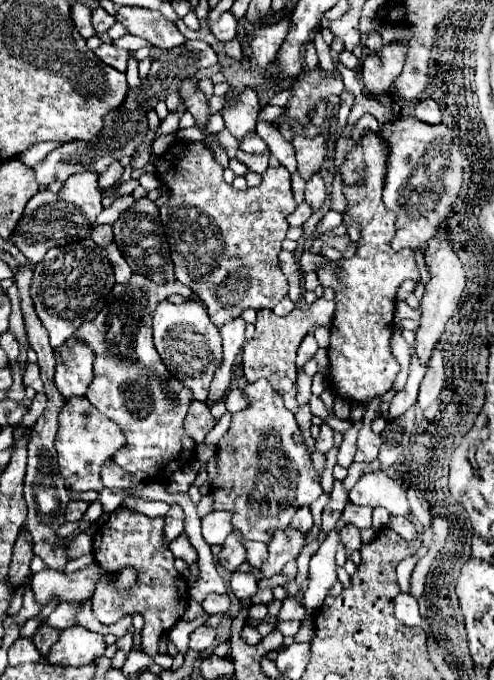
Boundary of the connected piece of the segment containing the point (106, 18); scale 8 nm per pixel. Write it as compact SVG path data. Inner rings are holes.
M97 7L97 9L93 9L91 23L93 23L95 31L107 31L115 23L115 17L111 17L103 7Z

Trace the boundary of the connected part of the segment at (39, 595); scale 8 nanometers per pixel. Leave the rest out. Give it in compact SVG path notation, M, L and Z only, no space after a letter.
M91 563L89 567L83 567L75 573L59 573L51 569L43 569L33 575L33 595L39 605L47 605L49 601L57 599L59 603L79 603L93 595L99 579L103 577L103 571L97 563Z

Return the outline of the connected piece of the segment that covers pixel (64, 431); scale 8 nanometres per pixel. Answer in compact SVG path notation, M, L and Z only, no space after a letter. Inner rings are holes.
M85 397L67 399L59 411L59 431L55 437L59 473L65 481L65 487L71 491L89 491L97 489L99 473L105 459L113 459L115 453L125 447L125 435L105 415L101 415Z

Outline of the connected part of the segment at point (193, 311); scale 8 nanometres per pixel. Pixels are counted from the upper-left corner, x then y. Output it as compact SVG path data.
M161 301L153 311L153 339L167 371L171 371L175 379L179 379L193 391L195 401L207 401L209 383L215 371L221 367L223 351L219 329L211 323L203 303L185 301L181 305L175 305L169 301Z

